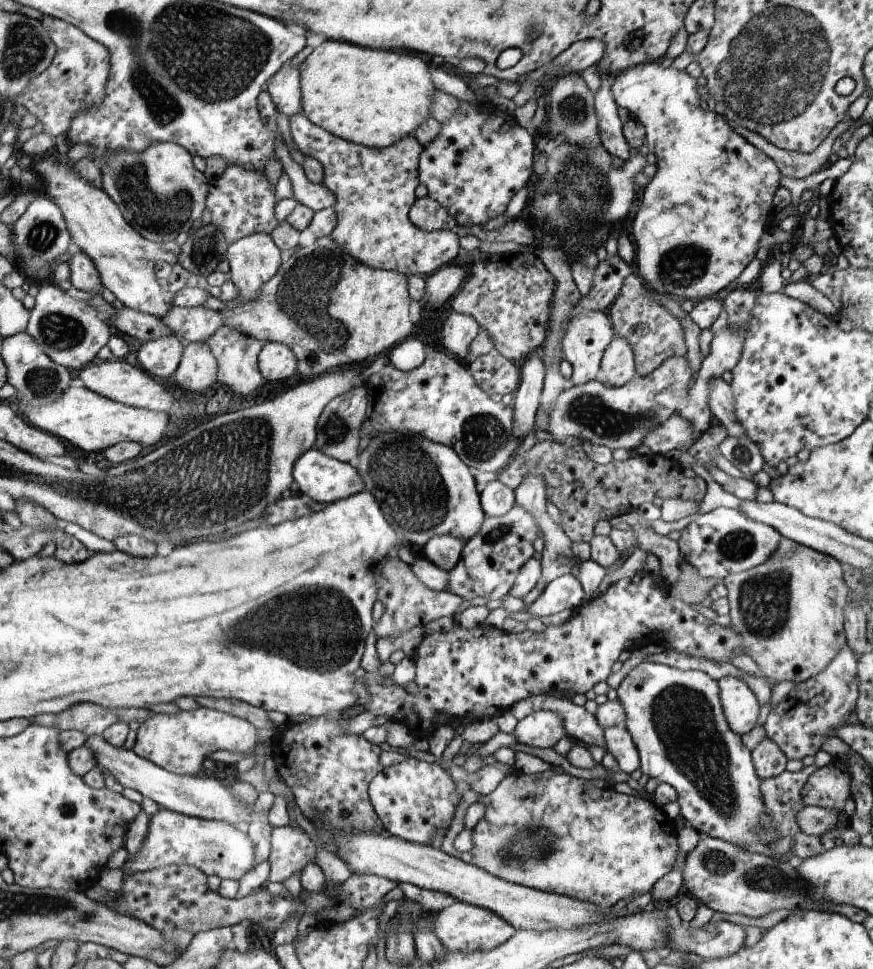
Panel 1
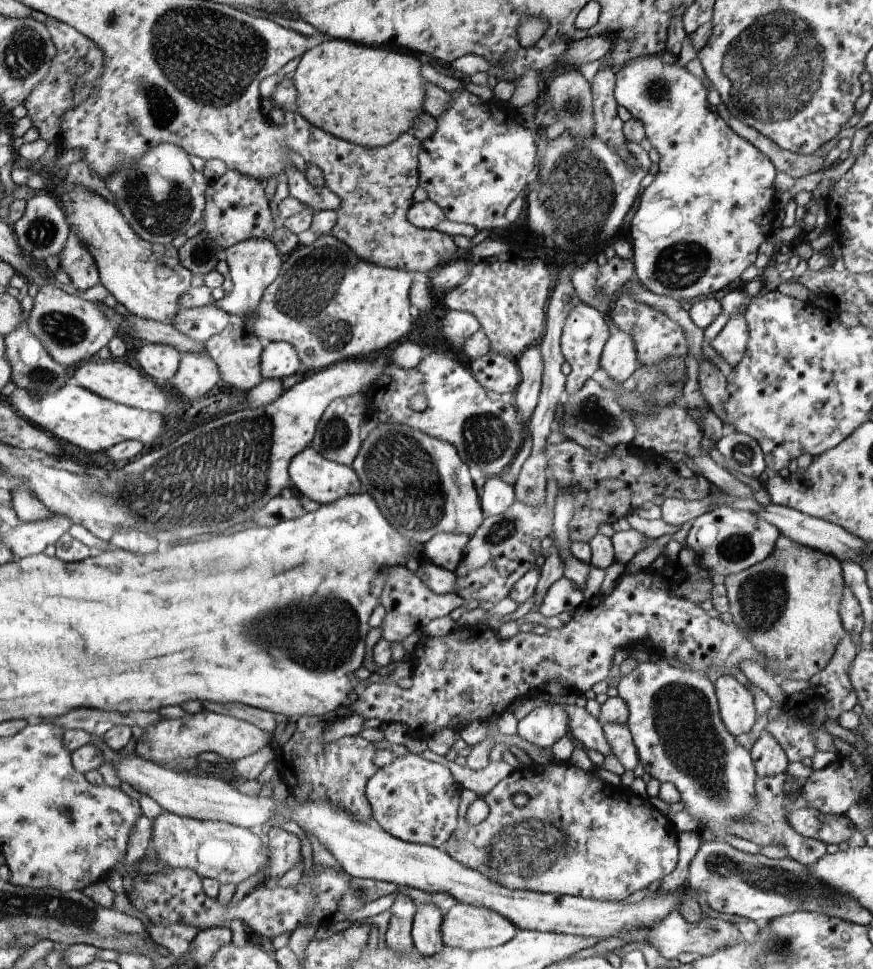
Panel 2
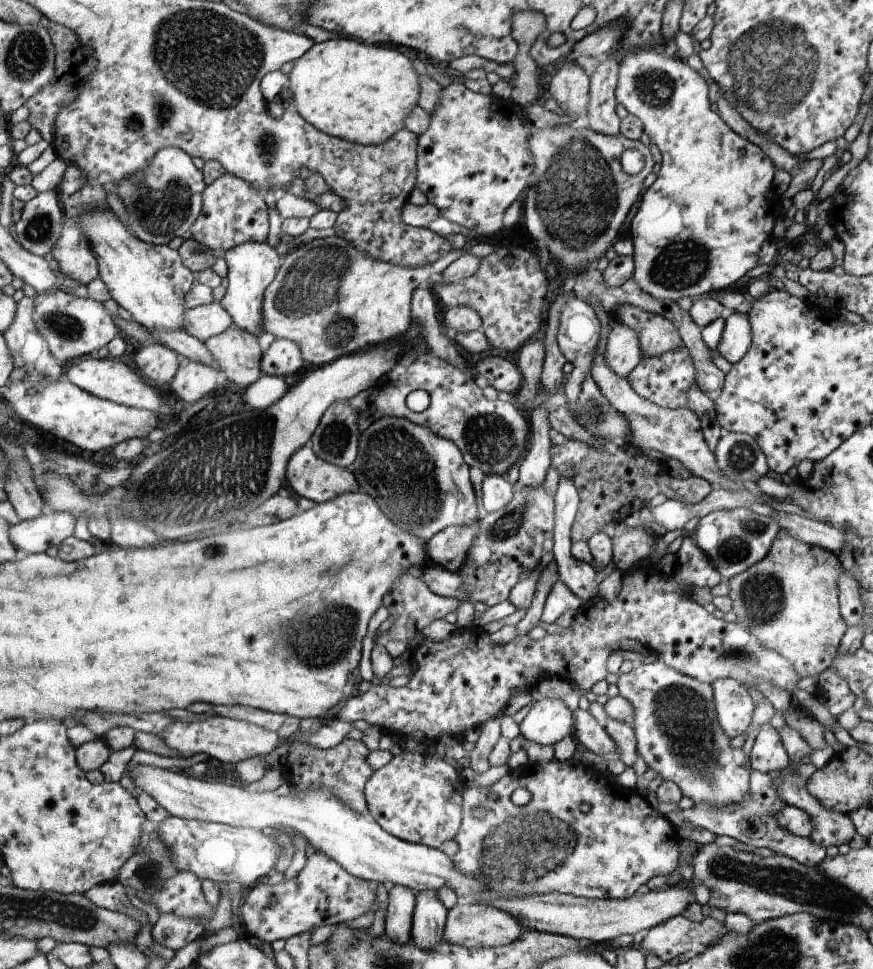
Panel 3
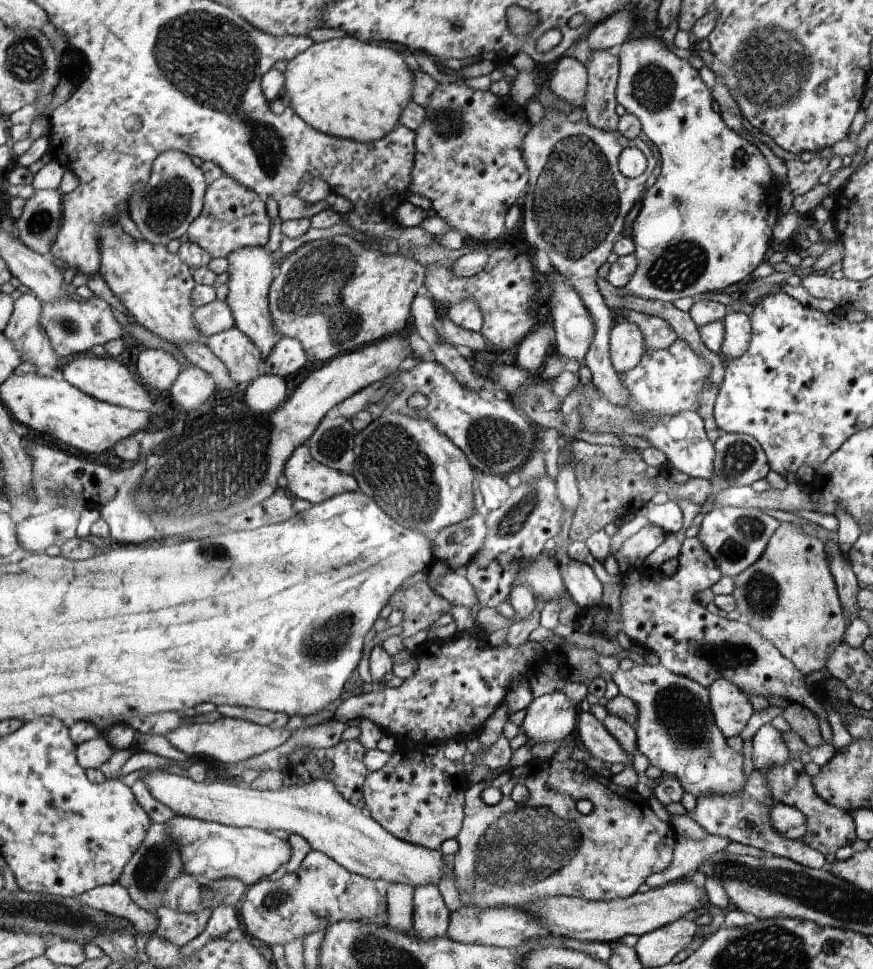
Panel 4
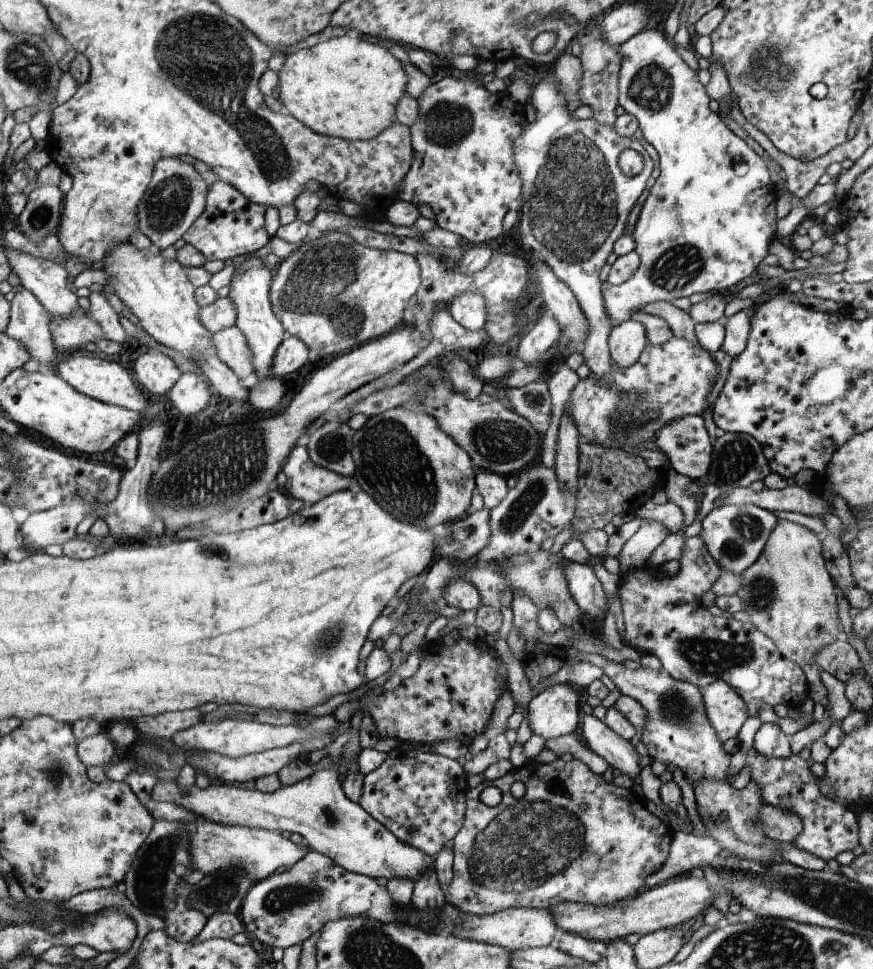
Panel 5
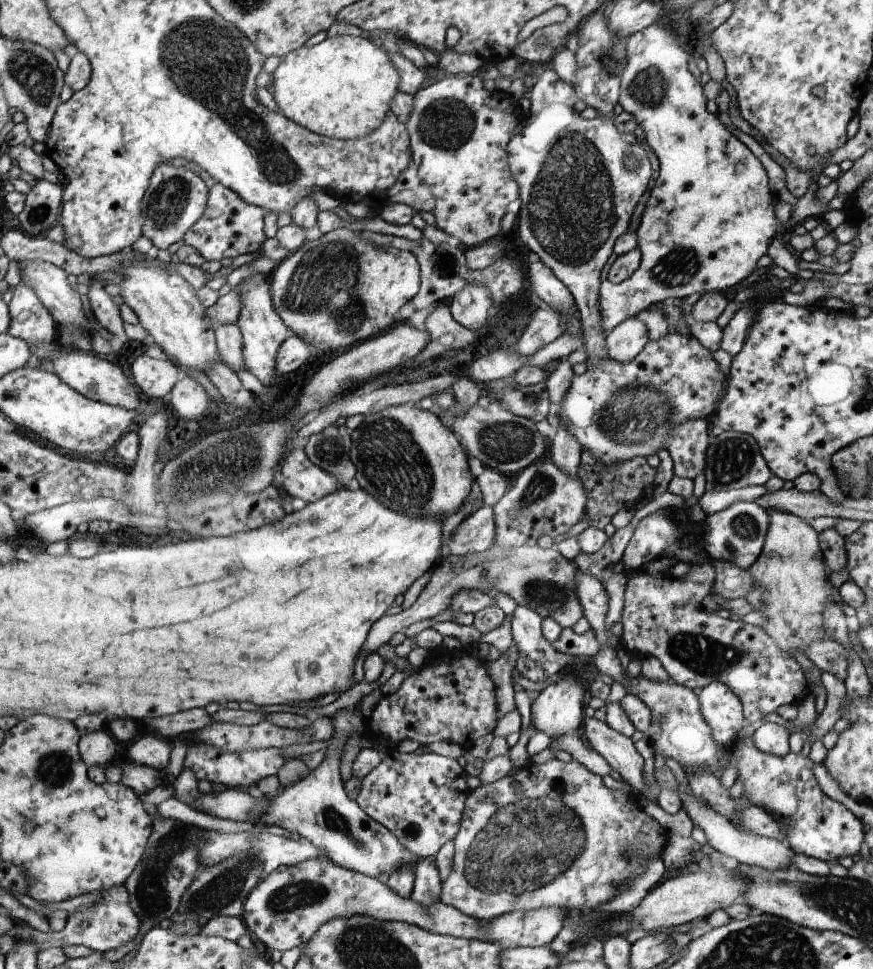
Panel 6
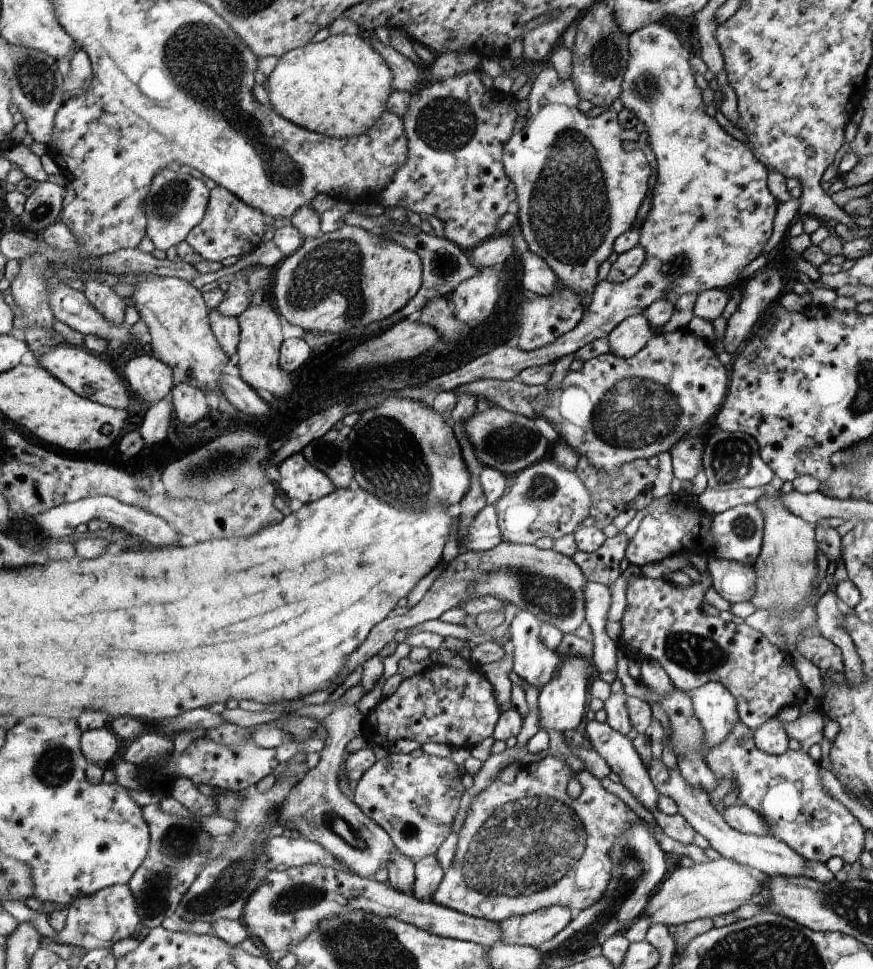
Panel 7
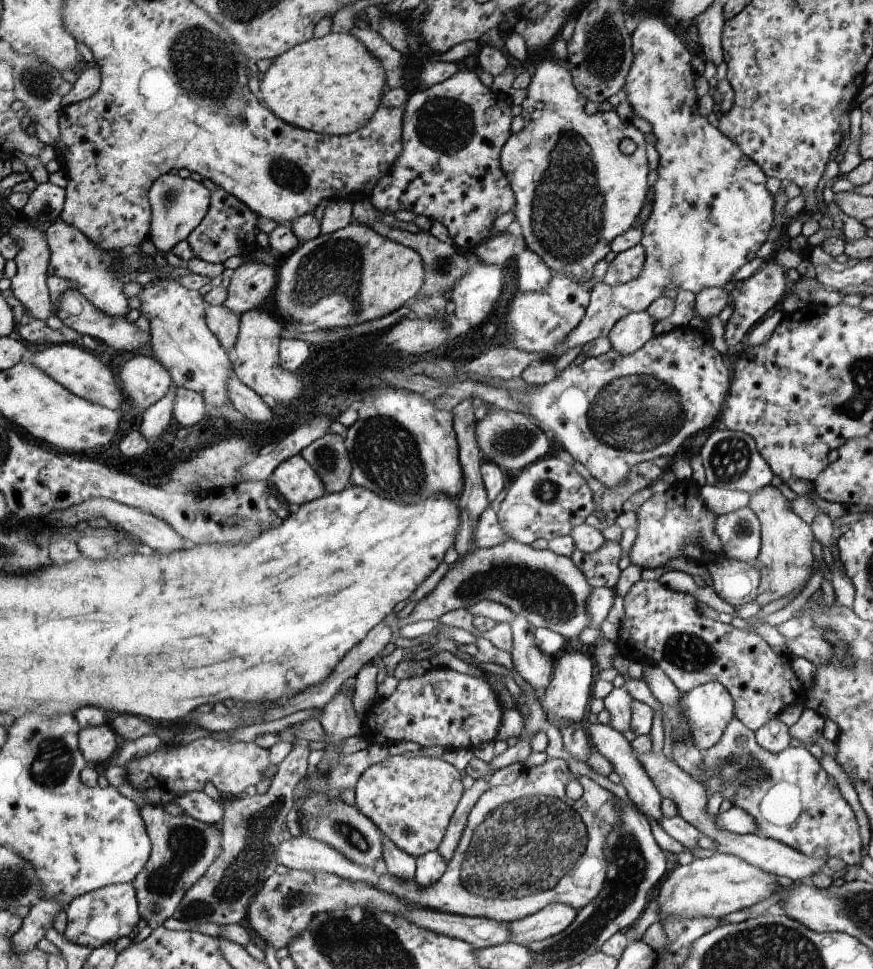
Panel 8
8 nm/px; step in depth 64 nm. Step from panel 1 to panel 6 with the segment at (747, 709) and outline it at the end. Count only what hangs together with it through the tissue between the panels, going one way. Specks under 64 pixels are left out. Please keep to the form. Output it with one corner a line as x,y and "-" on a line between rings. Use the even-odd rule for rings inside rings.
711,680
705,688
693,692
697,694
701,706
699,710
711,730
713,742
717,746
727,746
735,732
743,728
741,720
745,716
741,700
737,698
737,694
733,694
733,690
729,690
729,686
717,680

